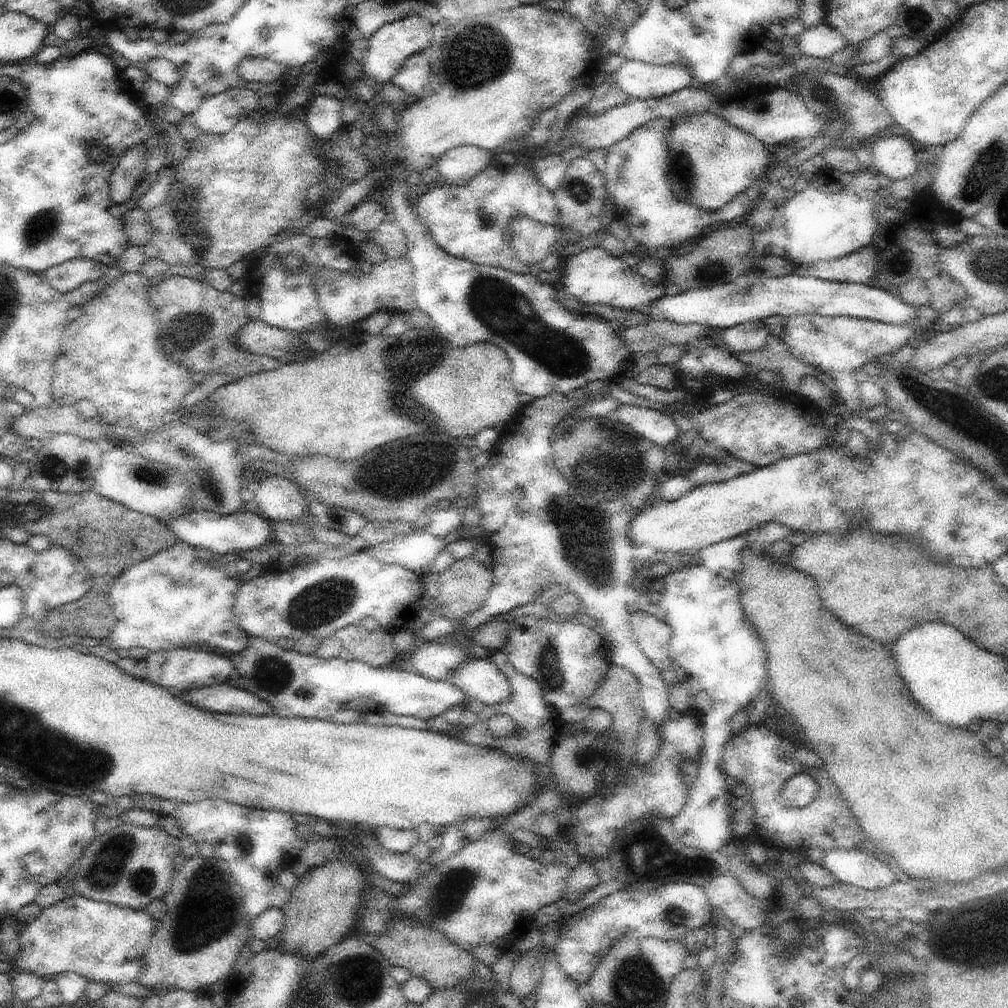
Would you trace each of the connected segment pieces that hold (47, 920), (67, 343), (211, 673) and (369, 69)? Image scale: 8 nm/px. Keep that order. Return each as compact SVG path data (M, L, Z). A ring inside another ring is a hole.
M74 894L70 898L64 898L50 907L45 907L41 910L39 917L36 917L34 921L30 924L26 924L23 933L19 936L18 942L20 942L20 958L18 958L18 964L16 969L35 973L42 978L54 978L56 975L61 974L66 971L74 971L76 974L83 976L89 983L98 982L104 984L130 984L130 982L138 982L142 972L144 972L144 956L146 956L146 950L150 946L150 941L154 936L154 918L148 914L145 910L134 910L131 908L124 908L123 906L116 906L115 904L110 904L102 901L95 901L92 899L87 899L85 896L80 896L80 894Z
M141 272L124 273L124 276L116 282L110 282L100 294L96 294L88 304L82 306L82 314L74 320L68 323L66 330L64 330L64 340L62 340L62 354L56 358L56 366L54 366L54 378L52 378L52 396L54 400L58 402L58 405L75 405L78 401L87 400L90 401L99 412L99 418L108 425L124 426L124 428L138 428L139 433L155 433L158 432L162 425L178 423L183 420L190 419L189 410L187 408L181 408L181 404L184 402L184 398L196 388L197 383L192 379L192 373L188 368L184 368L182 364L176 364L172 358L168 358L162 350L160 343L160 317L159 312L154 308L152 300L150 300L149 290L152 286L152 281L144 276Z
M197 647L174 648L174 650L150 652L145 659L148 666L148 679L155 685L176 692L190 692L197 687L210 687L227 682L234 673L232 662L213 652L206 652Z
M412 14L406 18L398 18L379 28L369 40L367 56L363 63L365 79L372 84L385 85L394 80L400 72L402 64L416 53L424 53L430 49L434 38L434 25L428 18Z

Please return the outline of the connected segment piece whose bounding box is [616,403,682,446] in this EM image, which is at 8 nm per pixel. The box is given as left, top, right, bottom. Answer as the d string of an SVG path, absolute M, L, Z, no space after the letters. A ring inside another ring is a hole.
M622 403L616 414L622 422L634 426L638 434L642 434L658 446L670 446L682 436L676 422L663 412Z

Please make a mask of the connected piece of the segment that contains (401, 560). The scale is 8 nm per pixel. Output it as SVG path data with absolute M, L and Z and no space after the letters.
M423 528L415 529L412 533L402 539L383 542L382 544L375 543L373 545L368 545L368 547L364 548L363 551L382 562L402 565L404 568L416 572L416 574L419 574L423 579L425 579L425 577L431 573L437 556L440 552L445 550L445 548L448 549L448 544L446 544L444 537L436 535L429 529Z

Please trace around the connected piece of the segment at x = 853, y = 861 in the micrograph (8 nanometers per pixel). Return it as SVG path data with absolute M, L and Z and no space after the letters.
M828 850L824 853L822 865L840 882L866 890L878 890L897 882L896 873L867 850Z

